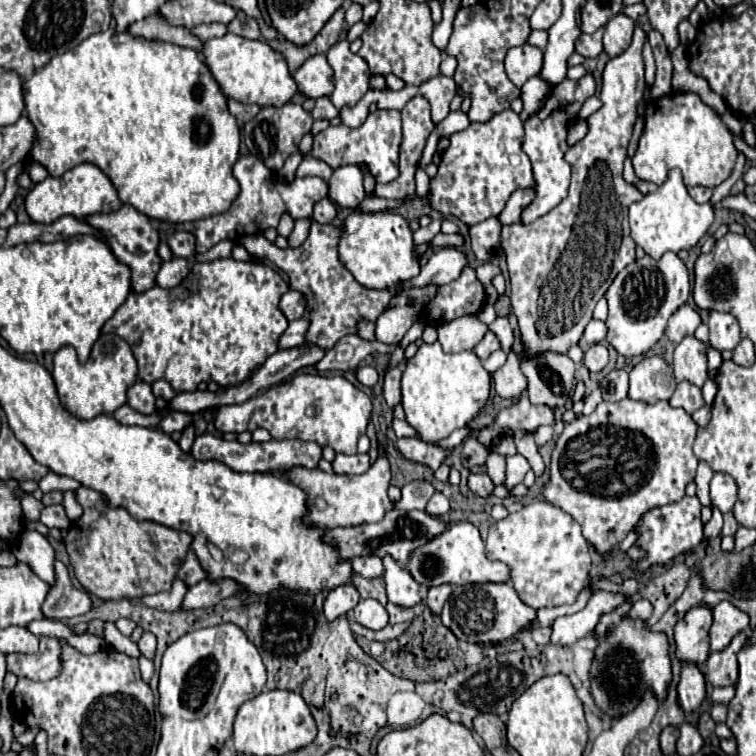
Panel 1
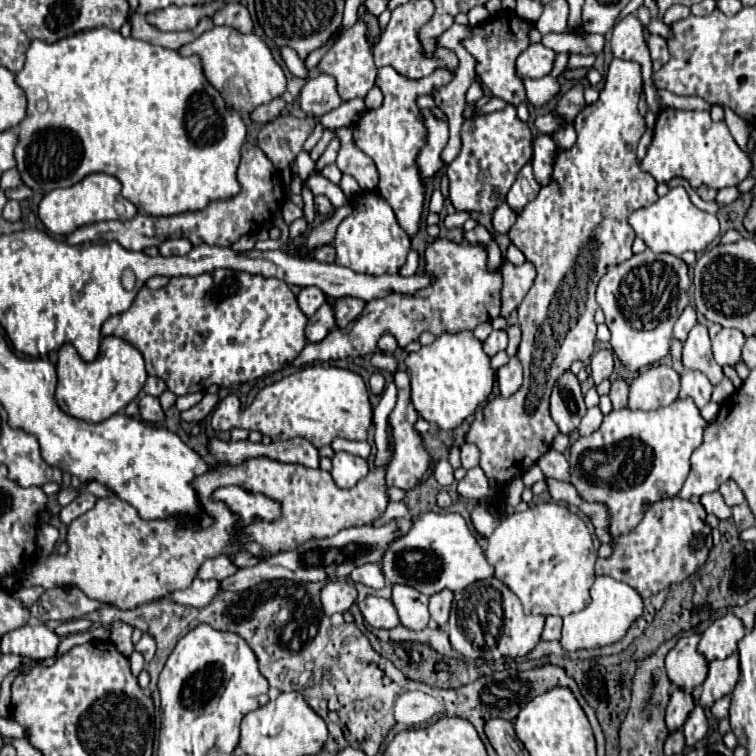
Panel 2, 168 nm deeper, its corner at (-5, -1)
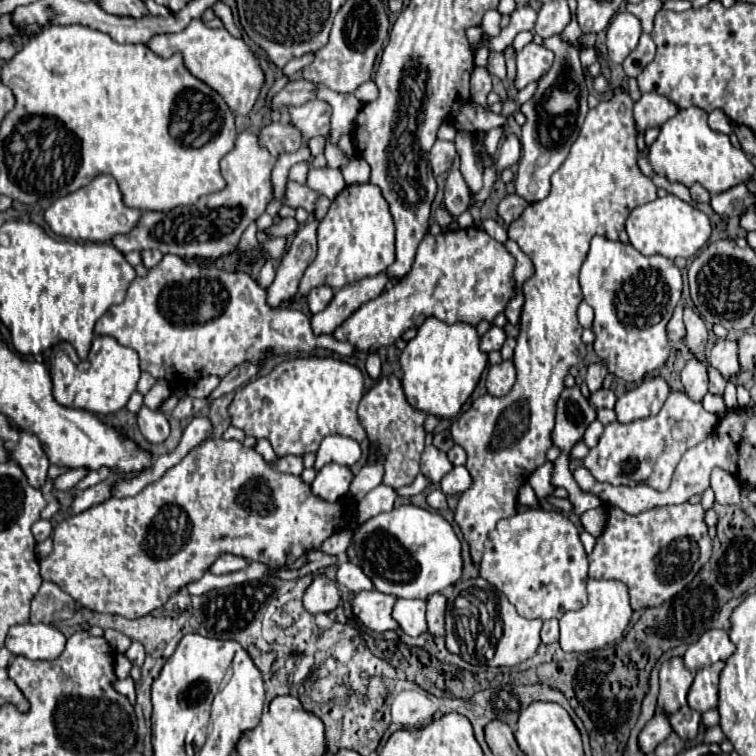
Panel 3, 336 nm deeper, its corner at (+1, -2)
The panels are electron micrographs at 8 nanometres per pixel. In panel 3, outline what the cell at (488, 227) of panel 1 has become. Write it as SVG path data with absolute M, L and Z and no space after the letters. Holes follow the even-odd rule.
M506 194L504 200L498 206L498 214L500 214L500 218L506 224L510 224L510 222L514 222L522 214L522 210L526 206L528 206L528 202L522 196L518 196L518 194Z

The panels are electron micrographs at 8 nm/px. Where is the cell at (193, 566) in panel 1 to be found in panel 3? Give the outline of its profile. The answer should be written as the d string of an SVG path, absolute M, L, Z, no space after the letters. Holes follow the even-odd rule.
M222 554L210 568L212 574L230 574L236 570L242 570L248 566L248 560L242 556L234 556L234 554Z

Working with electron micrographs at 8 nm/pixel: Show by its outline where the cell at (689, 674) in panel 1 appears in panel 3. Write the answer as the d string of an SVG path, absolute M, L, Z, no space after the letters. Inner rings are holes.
M656 712L654 718L642 728L642 732L638 736L638 746L640 746L642 754L654 752L658 742L664 742L670 732L672 732L672 728L670 728L668 716L662 712Z

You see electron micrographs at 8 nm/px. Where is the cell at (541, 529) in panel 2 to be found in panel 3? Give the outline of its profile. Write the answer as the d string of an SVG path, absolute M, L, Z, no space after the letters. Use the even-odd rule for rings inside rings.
M526 510L498 522L486 540L480 576L502 590L528 620L562 618L564 612L586 606L588 558L578 528L556 510Z

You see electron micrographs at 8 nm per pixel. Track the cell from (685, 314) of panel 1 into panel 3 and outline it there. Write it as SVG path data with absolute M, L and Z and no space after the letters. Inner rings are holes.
M678 304L670 322L668 322L668 338L670 338L670 342L678 342L684 336L686 336L686 328L682 322L682 304Z

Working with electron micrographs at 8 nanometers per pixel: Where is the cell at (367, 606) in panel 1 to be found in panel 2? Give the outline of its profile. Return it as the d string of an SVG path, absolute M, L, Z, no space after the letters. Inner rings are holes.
M366 597L364 601L358 603L358 607L360 607L360 613L364 615L364 619L372 627L392 629L392 627L396 627L400 623L394 605L388 599L382 599L382 597Z

